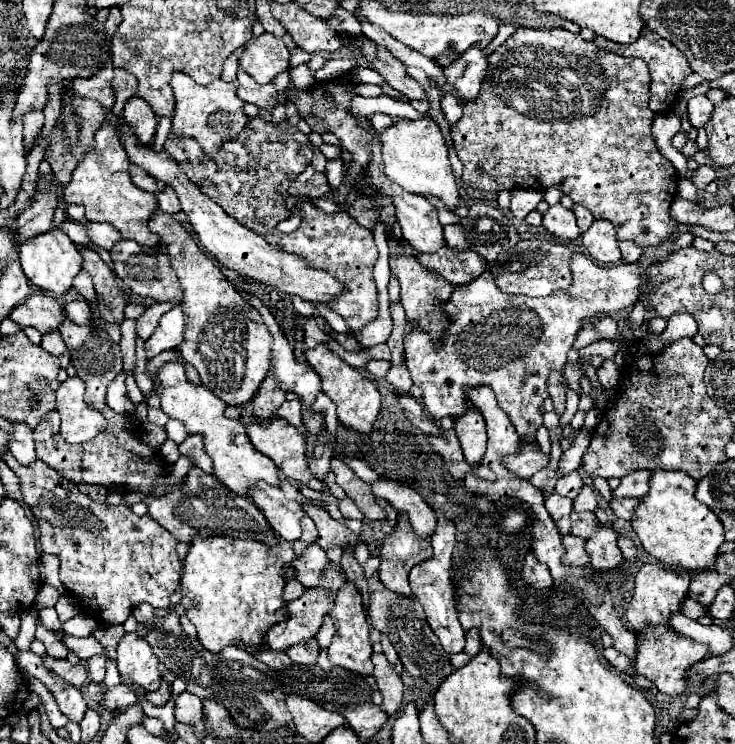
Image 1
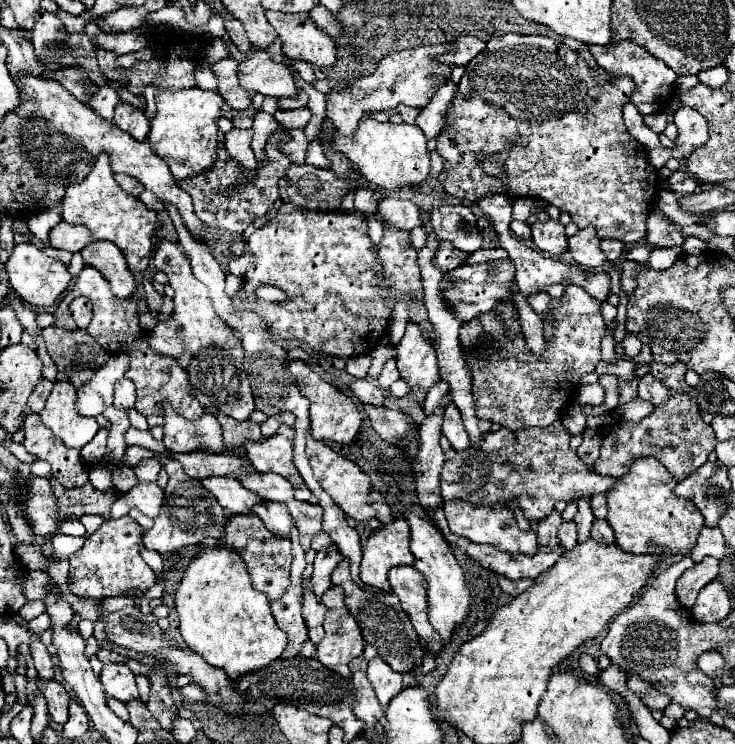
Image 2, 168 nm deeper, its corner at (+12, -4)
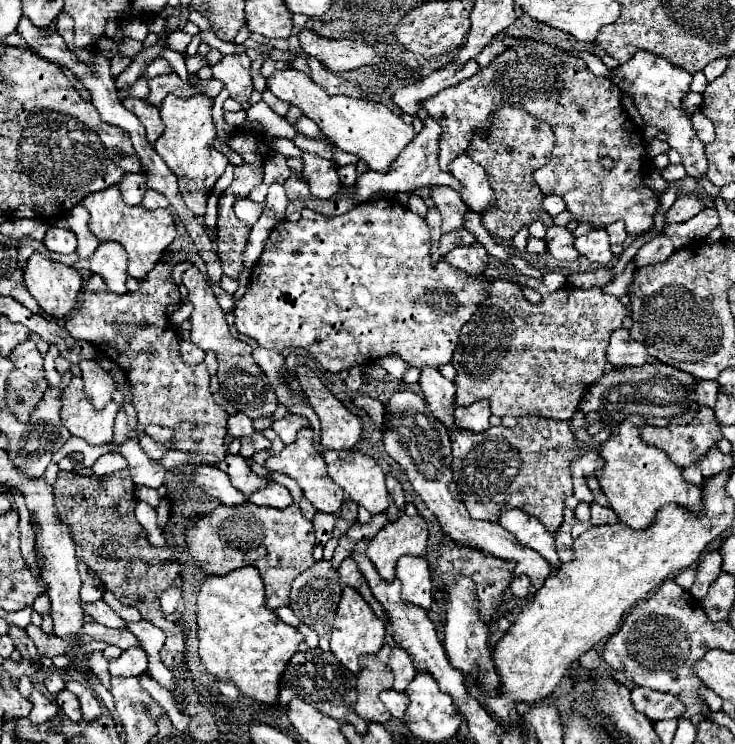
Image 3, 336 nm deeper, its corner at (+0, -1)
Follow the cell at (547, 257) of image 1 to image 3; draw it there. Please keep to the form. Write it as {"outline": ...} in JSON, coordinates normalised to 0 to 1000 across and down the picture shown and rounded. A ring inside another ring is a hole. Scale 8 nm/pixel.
{"outline":[[[514,267],[514,270],[487,273],[482,281],[476,281],[473,286],[465,286],[460,292],[441,292],[435,286],[427,286],[424,281],[411,281],[411,292],[403,300],[392,297],[392,294],[381,297],[367,310],[362,332],[343,362],[340,383],[337,383],[332,399],[321,407],[316,421],[321,429],[321,434],[318,434],[321,442],[329,450],[348,456],[348,461],[354,466],[373,469],[381,474],[386,474],[384,469],[414,469],[416,474],[427,477],[438,488],[441,496],[446,496],[452,501],[463,501],[465,496],[476,496],[482,491],[501,491],[503,485],[512,485],[512,483],[533,477],[533,474],[544,477],[550,485],[555,485],[563,493],[571,493],[571,491],[599,493],[599,491],[607,491],[615,485],[626,442],[639,431],[639,426],[648,421],[648,415],[667,399],[664,383],[667,383],[667,378],[661,375],[661,370],[637,370],[629,362],[620,362],[601,351],[593,359],[585,356],[585,308],[580,302],[580,297],[571,289],[563,289],[561,284],[547,278],[536,267]]]}

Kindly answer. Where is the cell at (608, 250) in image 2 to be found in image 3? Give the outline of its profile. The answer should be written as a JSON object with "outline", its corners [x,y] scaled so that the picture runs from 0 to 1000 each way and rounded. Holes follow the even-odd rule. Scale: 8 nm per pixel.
{"outline":[[[838,297],[838,300],[827,302],[824,310],[827,310],[827,316],[830,316],[830,327],[833,327],[833,329],[846,329],[846,327],[852,324],[852,319],[854,319],[846,297]]]}

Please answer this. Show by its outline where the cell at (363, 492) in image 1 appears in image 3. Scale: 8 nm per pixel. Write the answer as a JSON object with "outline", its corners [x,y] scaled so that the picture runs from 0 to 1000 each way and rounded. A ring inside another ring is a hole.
{"outline":[[[427,560],[422,563],[422,574],[427,577],[427,598],[430,598],[430,606],[435,606],[435,612],[441,614],[444,625],[446,625],[446,638],[452,641],[452,647],[457,652],[463,652],[482,676],[487,676],[490,681],[495,681],[498,687],[503,687],[506,692],[509,690],[522,690],[525,681],[528,681],[528,660],[525,660],[525,652],[522,652],[522,633],[512,625],[512,620],[490,606],[454,606],[454,603],[438,603],[435,598],[435,566]]]}

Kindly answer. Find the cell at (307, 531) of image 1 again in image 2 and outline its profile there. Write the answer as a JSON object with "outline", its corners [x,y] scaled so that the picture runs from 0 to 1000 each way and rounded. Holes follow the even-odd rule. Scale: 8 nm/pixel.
{"outline":[[[359,675],[359,677],[348,677],[348,688],[346,688],[367,715],[376,715],[378,720],[395,720],[395,704],[397,704],[397,694],[392,688],[392,683],[381,675]]]}

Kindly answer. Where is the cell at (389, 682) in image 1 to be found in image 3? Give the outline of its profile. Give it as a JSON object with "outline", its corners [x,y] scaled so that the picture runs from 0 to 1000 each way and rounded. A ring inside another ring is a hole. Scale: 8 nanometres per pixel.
{"outline":[[[493,880],[490,883],[490,907],[487,907],[487,942],[484,942],[484,958],[495,969],[509,969],[509,972],[525,972],[533,966],[522,945],[517,942],[514,931],[520,926],[533,923],[536,907],[533,902],[514,888],[512,880]]]}

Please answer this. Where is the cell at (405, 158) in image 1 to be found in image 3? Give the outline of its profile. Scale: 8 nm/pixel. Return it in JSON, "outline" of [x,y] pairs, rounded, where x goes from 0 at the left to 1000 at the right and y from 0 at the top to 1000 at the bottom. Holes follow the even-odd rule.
{"outline":[[[376,93],[370,103],[365,103],[365,120],[384,136],[403,141],[419,160],[433,165],[438,179],[465,203],[487,208],[506,230],[528,233],[531,222],[547,206],[547,200],[563,187],[566,176],[561,168],[550,165],[539,152],[533,152],[522,138],[501,136],[501,133],[479,133],[479,130],[449,130],[441,120],[435,120],[416,98],[405,93]]]}

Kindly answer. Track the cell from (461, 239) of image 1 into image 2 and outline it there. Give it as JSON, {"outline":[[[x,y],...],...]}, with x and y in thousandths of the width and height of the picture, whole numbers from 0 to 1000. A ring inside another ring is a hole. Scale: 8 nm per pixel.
{"outline":[[[599,325],[590,355],[593,355],[593,360],[599,360],[601,366],[612,366],[612,363],[629,358],[629,355],[634,352],[634,347],[637,347],[637,341],[620,336],[615,325]]]}

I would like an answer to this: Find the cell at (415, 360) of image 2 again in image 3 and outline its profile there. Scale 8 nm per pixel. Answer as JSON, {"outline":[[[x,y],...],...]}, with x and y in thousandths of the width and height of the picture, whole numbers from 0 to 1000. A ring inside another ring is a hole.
{"outline":[[[574,493],[571,496],[571,512],[569,512],[580,544],[588,552],[593,563],[599,563],[610,577],[618,574],[618,560],[615,560],[615,539],[620,528],[620,517],[610,509],[601,507],[596,493]]]}

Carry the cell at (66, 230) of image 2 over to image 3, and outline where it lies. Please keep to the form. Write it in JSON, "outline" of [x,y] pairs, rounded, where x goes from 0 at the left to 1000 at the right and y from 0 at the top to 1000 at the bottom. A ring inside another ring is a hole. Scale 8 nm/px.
{"outline":[[[68,305],[63,310],[60,329],[76,340],[98,340],[98,337],[103,337],[103,316],[95,308]]]}

